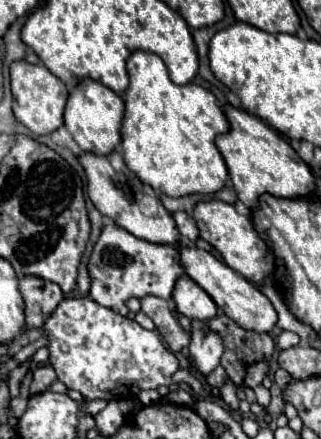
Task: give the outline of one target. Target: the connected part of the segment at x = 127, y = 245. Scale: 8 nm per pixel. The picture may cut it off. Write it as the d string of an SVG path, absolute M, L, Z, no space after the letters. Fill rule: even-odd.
M115 223L103 225L101 235L89 255L87 269L91 279L89 295L99 305L109 307L117 313L123 313L123 303L127 303L131 297L141 299L145 295L155 295L171 299L173 285L177 277L183 275L183 269L179 265L179 253L175 251L175 247L145 243L145 239L137 239Z

